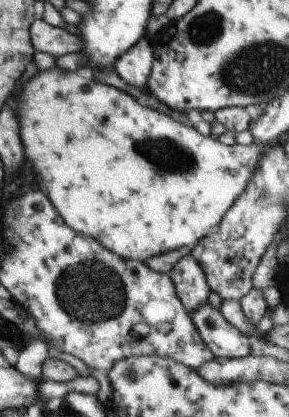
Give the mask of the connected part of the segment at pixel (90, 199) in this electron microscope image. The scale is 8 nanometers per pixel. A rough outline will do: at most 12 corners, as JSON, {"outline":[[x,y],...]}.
{"outline":[[59,69],[19,97],[63,221],[147,261],[217,229],[265,147]]}

